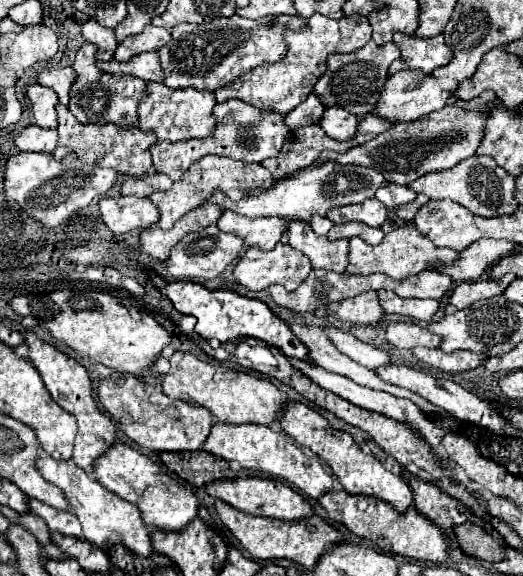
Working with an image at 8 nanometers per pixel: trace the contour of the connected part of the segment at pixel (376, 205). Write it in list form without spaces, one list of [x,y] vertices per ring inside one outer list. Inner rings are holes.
[[[372,198],[372,200],[364,200],[360,204],[350,204],[350,206],[328,210],[326,216],[334,224],[344,224],[344,222],[356,220],[356,222],[364,222],[372,228],[380,228],[388,216],[388,208],[380,206],[380,202],[376,202],[376,198]]]

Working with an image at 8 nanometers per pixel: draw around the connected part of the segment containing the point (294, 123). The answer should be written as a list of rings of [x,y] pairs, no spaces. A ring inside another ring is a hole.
[[[310,94],[300,106],[296,106],[290,114],[284,116],[284,122],[292,132],[292,130],[298,130],[300,126],[318,124],[322,118],[322,112],[324,112],[322,102],[316,98],[316,94]]]

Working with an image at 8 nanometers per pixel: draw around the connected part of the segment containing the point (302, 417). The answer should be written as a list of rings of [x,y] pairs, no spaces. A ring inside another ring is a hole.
[[[286,402],[286,408],[280,412],[278,422],[290,438],[294,438],[298,444],[310,448],[318,458],[322,458],[332,468],[334,476],[340,480],[340,484],[344,486],[344,490],[348,494],[376,496],[376,498],[396,506],[396,510],[408,510],[408,506],[412,504],[412,490],[402,476],[386,470],[382,466],[382,462],[378,458],[374,458],[372,454],[364,454],[356,446],[356,442],[352,440],[350,434],[334,430],[328,424],[328,420],[322,418],[316,410],[308,408],[302,402]]]

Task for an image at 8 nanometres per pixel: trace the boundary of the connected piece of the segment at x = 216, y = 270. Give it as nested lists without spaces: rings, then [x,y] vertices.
[[[216,224],[188,234],[180,244],[176,244],[170,252],[170,258],[166,260],[168,266],[168,280],[192,280],[192,282],[202,282],[216,278],[222,274],[222,270],[232,264],[244,250],[244,240],[236,234],[222,232]]]

